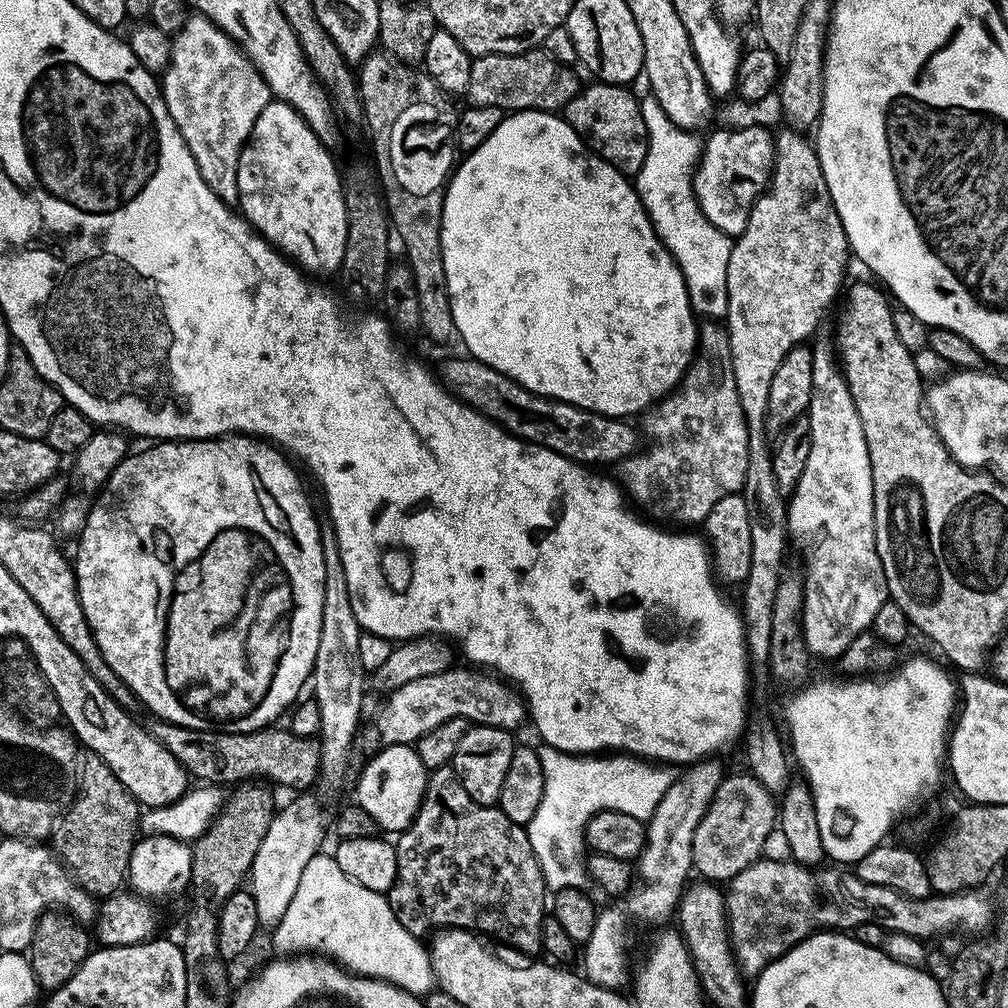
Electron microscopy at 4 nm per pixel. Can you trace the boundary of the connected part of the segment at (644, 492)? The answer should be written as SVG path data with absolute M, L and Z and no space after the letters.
M704 322L699 325L698 351L683 380L664 399L657 400L643 413L644 432L652 439L652 445L645 452L640 450L624 457L618 464L618 480L631 503L637 509L645 508L653 521L664 526L703 525L704 520L712 515L714 502L739 493L746 478L748 437L745 429L738 426L742 420L740 399L731 367L725 361L723 364L716 353L716 328L712 324L715 323Z

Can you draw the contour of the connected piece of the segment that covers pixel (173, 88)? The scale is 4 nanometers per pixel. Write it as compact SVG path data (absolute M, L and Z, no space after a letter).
M189 15L171 42L170 62L162 73L166 110L170 110L170 118L174 118L174 126L190 150L202 182L214 190L222 203L239 205L240 155L254 122L258 122L258 114L273 103L273 94L243 48L208 17Z

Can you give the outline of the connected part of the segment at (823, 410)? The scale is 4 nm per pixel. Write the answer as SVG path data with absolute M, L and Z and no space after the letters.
M820 344L811 349L812 353L812 401L808 403L806 419L810 426L810 454L806 458L806 470L802 470L802 478L798 478L794 491L786 504L788 514L788 535L791 543L796 544L798 551L804 555L802 565L804 570L805 600L804 610L801 614L800 629L803 632L805 646L813 657L821 656L824 660L835 661L854 642L854 638L862 632L869 631L874 622L874 614L890 598L886 574L882 570L882 558L878 558L878 546L876 545L876 527L874 526L874 498L872 497L872 471L870 470L870 454L866 450L866 434L862 434L862 422L858 418L858 410L854 406L854 398L850 394L848 384L844 381L843 371L838 367L837 357Z

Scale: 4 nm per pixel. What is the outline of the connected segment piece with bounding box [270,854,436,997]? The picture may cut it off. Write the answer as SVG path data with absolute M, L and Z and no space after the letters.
M318 854L310 858L298 890L282 914L282 922L271 931L272 944L285 957L297 954L319 954L349 968L357 977L369 976L397 984L412 996L423 997L433 991L436 975L432 972L432 958L425 941L410 934L394 914L387 895L366 890L345 874L335 855Z

